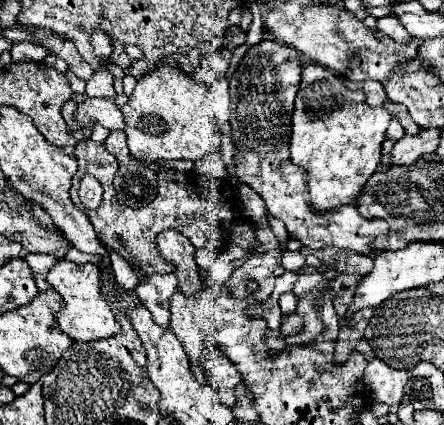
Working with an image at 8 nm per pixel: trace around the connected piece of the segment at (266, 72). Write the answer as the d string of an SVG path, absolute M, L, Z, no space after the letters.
M262 40L254 46L248 48L248 52L242 56L236 72L230 78L230 124L232 124L232 136L234 144L238 150L238 170L236 176L242 184L248 184L264 202L268 212L282 220L290 238L300 240L304 246L310 248L322 248L322 246L336 246L344 250L352 250L358 254L372 254L372 238L376 236L386 236L388 224L384 220L366 220L358 214L354 204L340 206L340 210L328 210L328 212L318 212L312 208L308 200L308 174L304 174L304 168L298 168L296 164L290 162L288 154L288 142L292 136L292 106L294 98L298 94L300 86L300 76L302 76L302 66L298 52L290 48L288 44L276 42L276 40Z

